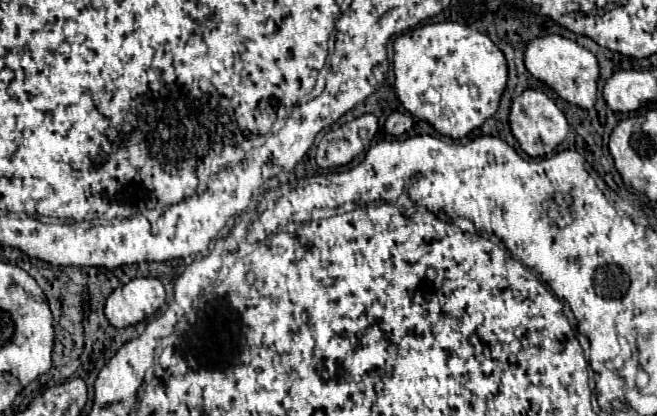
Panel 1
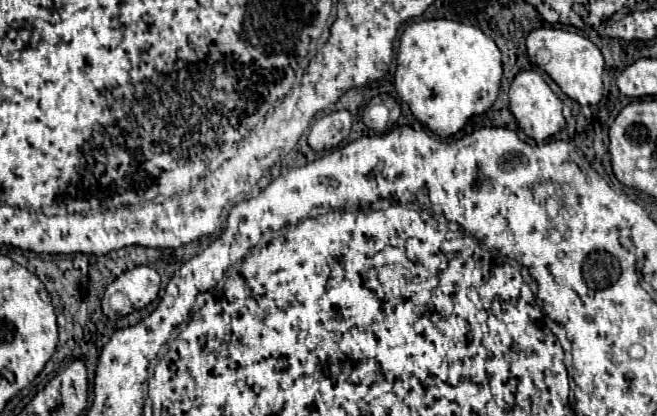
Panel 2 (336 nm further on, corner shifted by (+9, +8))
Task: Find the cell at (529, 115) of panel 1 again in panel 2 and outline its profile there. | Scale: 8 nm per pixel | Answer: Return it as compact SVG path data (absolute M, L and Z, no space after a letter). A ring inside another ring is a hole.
M519 71L517 73L517 77L511 83L511 91L509 91L509 109L515 115L517 125L525 131L525 135L535 139L537 143L545 141L547 137L559 133L565 127L565 117L561 113L563 103L537 71Z

